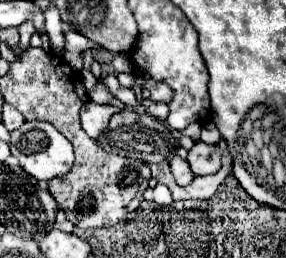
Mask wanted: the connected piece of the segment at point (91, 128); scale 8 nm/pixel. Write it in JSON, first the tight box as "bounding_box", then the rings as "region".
{"bounding_box":[82,102,114,138],"region":[[[86,102],[82,110],[82,128],[90,138],[96,138],[106,126],[112,116],[114,108],[108,104],[96,104],[96,102]]]}

